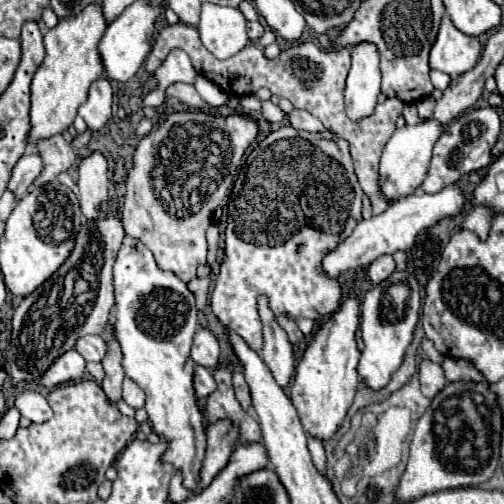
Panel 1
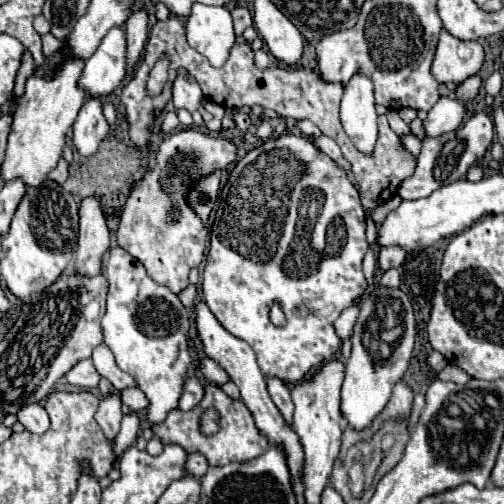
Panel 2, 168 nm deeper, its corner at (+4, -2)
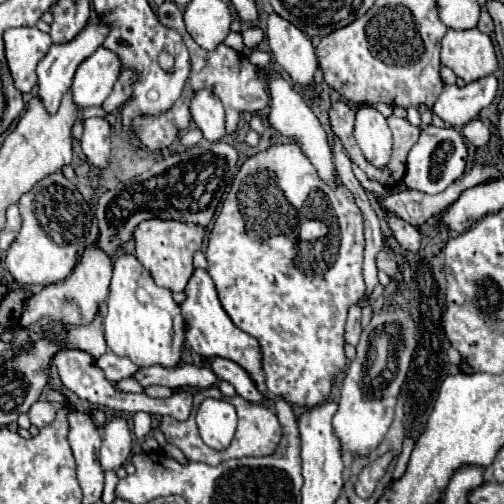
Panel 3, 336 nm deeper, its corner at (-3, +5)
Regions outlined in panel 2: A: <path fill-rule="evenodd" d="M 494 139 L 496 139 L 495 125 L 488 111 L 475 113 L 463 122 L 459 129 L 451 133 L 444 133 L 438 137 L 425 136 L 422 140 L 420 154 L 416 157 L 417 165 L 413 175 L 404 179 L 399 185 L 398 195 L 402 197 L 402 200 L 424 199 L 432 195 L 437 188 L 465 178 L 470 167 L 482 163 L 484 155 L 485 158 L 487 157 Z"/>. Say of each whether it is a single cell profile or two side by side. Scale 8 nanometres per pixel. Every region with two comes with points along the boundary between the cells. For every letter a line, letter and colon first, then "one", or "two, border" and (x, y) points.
A: one

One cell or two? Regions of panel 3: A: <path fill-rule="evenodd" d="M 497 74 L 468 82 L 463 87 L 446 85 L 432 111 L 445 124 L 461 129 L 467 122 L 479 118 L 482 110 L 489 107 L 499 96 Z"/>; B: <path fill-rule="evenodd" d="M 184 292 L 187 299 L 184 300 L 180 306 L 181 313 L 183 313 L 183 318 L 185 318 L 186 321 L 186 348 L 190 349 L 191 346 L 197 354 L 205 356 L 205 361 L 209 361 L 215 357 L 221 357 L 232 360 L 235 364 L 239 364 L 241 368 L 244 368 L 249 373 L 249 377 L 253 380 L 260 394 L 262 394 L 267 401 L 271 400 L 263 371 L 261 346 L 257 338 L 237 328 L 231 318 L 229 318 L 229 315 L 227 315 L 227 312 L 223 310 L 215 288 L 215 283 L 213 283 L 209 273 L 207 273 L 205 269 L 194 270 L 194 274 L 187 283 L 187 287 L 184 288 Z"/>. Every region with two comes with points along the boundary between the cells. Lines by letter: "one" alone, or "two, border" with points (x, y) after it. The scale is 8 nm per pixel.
A: one
B: one

